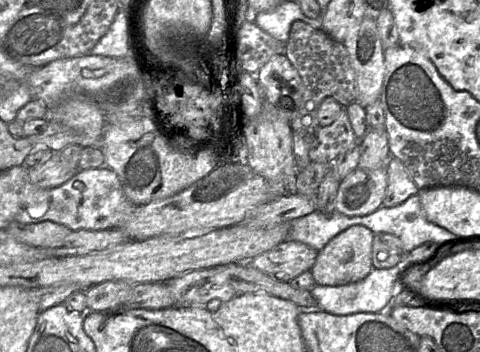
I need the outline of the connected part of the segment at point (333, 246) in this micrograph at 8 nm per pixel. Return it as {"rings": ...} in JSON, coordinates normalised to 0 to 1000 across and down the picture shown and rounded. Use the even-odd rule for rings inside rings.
{"rings":[[[738,639],[690,679],[663,716],[658,741],[646,764],[656,810],[708,813],[758,793],[777,764],[775,685],[779,662],[754,639]]]}

